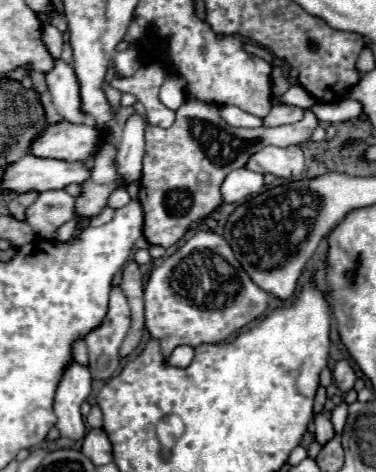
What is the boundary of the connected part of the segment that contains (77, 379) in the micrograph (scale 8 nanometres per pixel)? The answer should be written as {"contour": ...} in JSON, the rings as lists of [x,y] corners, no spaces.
{"contour":[[[70,360],[58,382],[56,398],[54,398],[54,414],[58,418],[56,428],[66,438],[72,438],[72,440],[84,438],[86,428],[82,422],[80,404],[88,398],[90,384],[92,384],[92,378],[88,368],[78,364],[76,360]]]}

